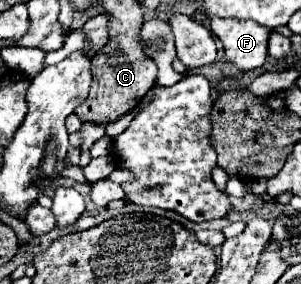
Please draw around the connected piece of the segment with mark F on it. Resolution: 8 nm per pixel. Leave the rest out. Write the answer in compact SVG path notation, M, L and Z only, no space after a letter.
M210 17L210 29L224 43L226 59L238 69L252 71L264 65L272 29L266 29L250 19L222 17Z

